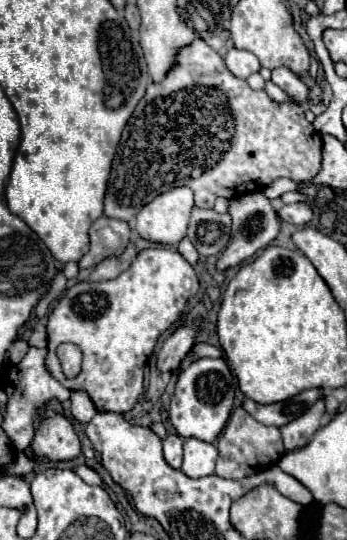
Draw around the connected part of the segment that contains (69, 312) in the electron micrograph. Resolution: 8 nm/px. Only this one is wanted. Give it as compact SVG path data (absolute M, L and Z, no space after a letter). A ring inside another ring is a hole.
M149 247L139 251L131 267L107 283L75 283L49 315L47 367L51 375L67 389L87 391L97 411L131 411L143 393L143 369L155 351L155 341L181 317L187 301L197 291L199 279L195 269L171 247ZM63 341L75 343L83 353L81 373L75 379L63 375L55 355Z

